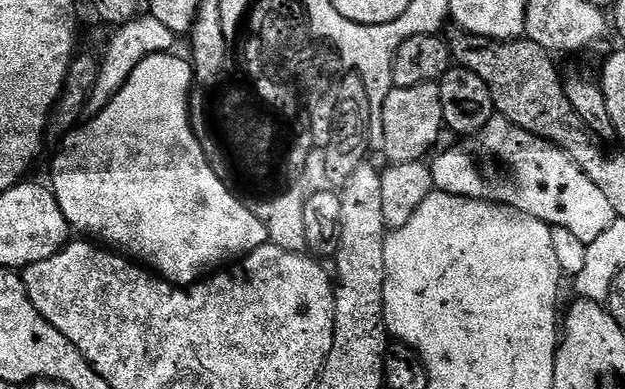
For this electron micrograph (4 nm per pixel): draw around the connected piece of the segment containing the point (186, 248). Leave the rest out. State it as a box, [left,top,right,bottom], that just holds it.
[48,53,268,287]

